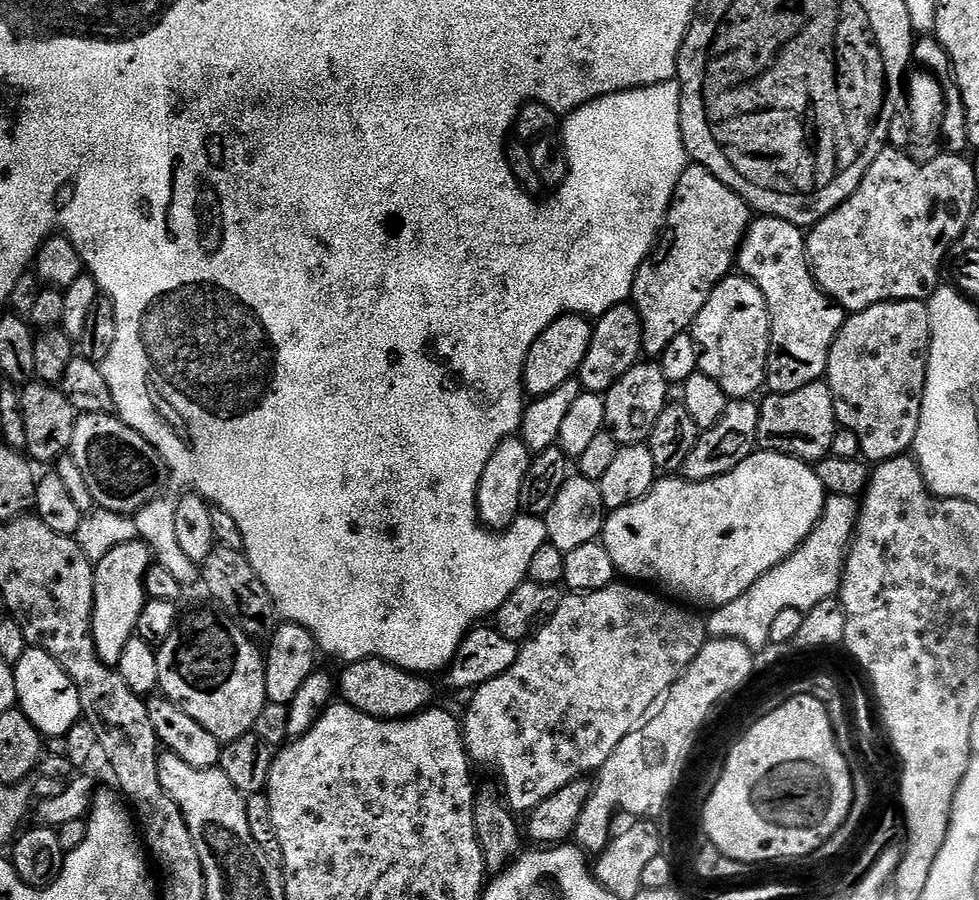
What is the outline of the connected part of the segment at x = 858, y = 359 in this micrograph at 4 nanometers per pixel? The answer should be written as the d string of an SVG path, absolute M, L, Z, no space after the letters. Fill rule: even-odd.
M891 300L851 313L830 348L826 382L834 398L839 427L858 434L860 456L868 462L903 456L916 443L922 398L926 390L926 370L932 345L932 319L922 300Z

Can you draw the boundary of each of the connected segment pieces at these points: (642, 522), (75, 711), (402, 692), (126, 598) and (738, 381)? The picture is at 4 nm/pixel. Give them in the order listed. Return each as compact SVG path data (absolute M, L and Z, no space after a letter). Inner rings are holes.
M757 450L734 470L713 480L686 480L676 474L657 479L641 500L607 513L602 542L621 577L651 586L685 605L709 604L709 609L715 610L742 598L767 572L804 547L824 516L825 499L811 463Z
M29 646L23 652L16 665L13 665L15 674L15 690L17 705L30 718L35 728L43 737L59 739L67 737L69 730L77 723L83 712L81 710L81 696L56 659L41 648Z
M354 660L347 665L342 678L338 680L338 696L351 708L370 714L379 720L402 720L418 716L429 707L432 700L431 679L407 672L384 660Z
M140 538L115 546L105 557L95 561L92 637L98 658L103 664L119 665L122 649L136 635L138 614L142 614L146 599L144 575L153 563L152 549Z
M743 274L727 276L710 294L706 306L702 306L702 314L693 322L690 335L700 347L699 371L705 372L732 400L747 400L755 397L759 388L765 387L768 378L768 351L770 350L770 334L772 323L766 306L766 298L762 298L762 290L754 286L754 282Z

